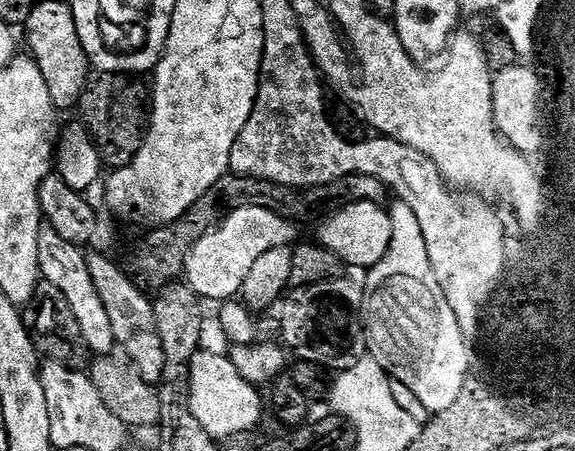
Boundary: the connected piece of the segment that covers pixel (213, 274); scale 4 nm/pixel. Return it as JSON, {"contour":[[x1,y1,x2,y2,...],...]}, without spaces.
{"contour":[[243,208,228,212,209,232,197,240,184,267,186,283,205,301,223,302,241,295,246,276,262,254,297,239,297,225,271,208]]}

